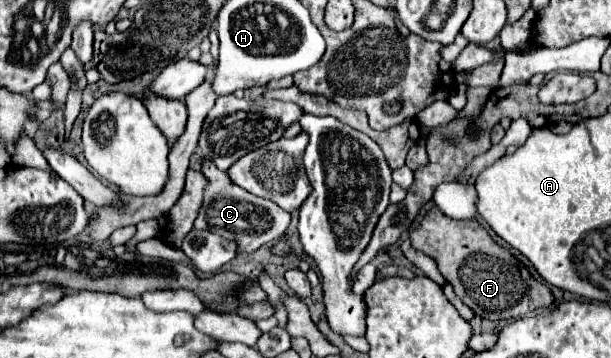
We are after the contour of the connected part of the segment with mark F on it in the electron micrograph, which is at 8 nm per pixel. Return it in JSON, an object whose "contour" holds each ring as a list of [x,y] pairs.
{"contour":[[[434,206],[410,234],[410,240],[418,252],[436,260],[438,270],[454,286],[456,296],[482,318],[514,320],[554,302],[548,284],[538,282],[526,264],[516,260],[510,250],[496,244],[478,220],[454,220]]]}

